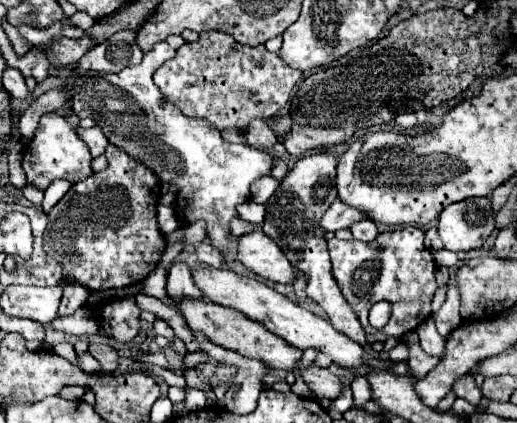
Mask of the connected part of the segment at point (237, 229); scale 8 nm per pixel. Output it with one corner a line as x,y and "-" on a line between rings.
237,218
237,220
233,220
233,224
231,224
231,232
233,232
233,236
243,236
243,234
249,234
249,232
253,232
255,230
255,224
251,224
251,222
245,222
245,220
241,220
241,218

